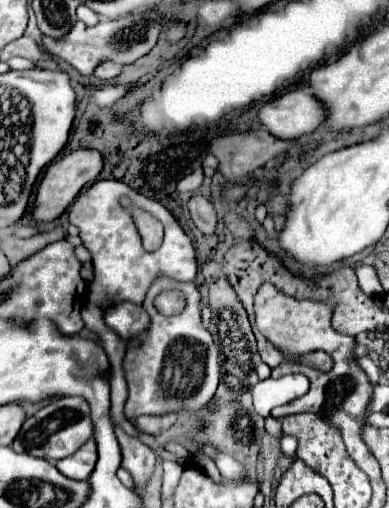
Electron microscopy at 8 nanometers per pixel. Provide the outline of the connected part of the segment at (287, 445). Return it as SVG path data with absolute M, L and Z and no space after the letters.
M289 435L282 436L280 444L282 444L282 452L284 452L284 456L288 456L288 458L294 458L294 456L296 456L298 441L295 437Z

